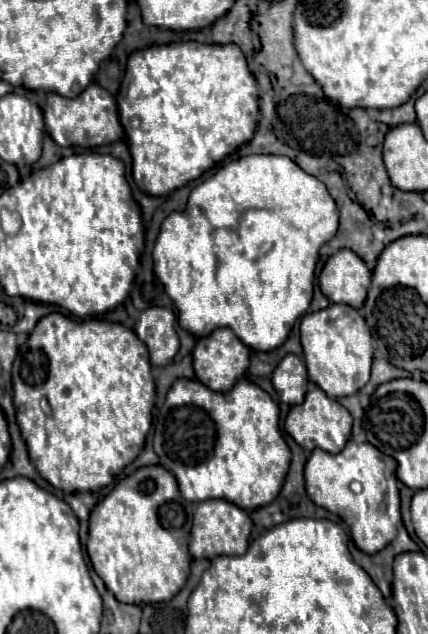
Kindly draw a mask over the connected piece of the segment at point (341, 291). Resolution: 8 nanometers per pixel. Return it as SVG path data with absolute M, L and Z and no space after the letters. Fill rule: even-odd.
M342 248L342 252L336 252L326 260L318 276L318 284L322 294L332 302L360 308L370 288L370 276L372 274L364 260L356 252Z

